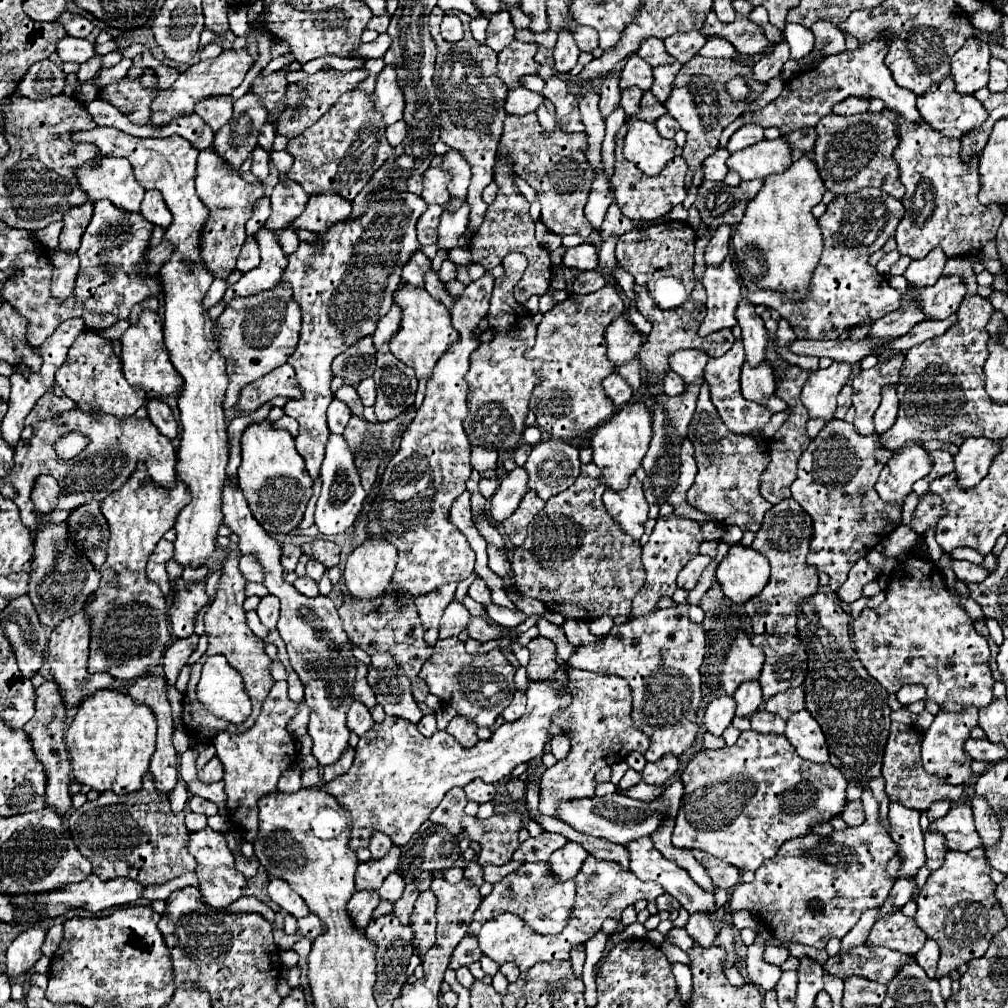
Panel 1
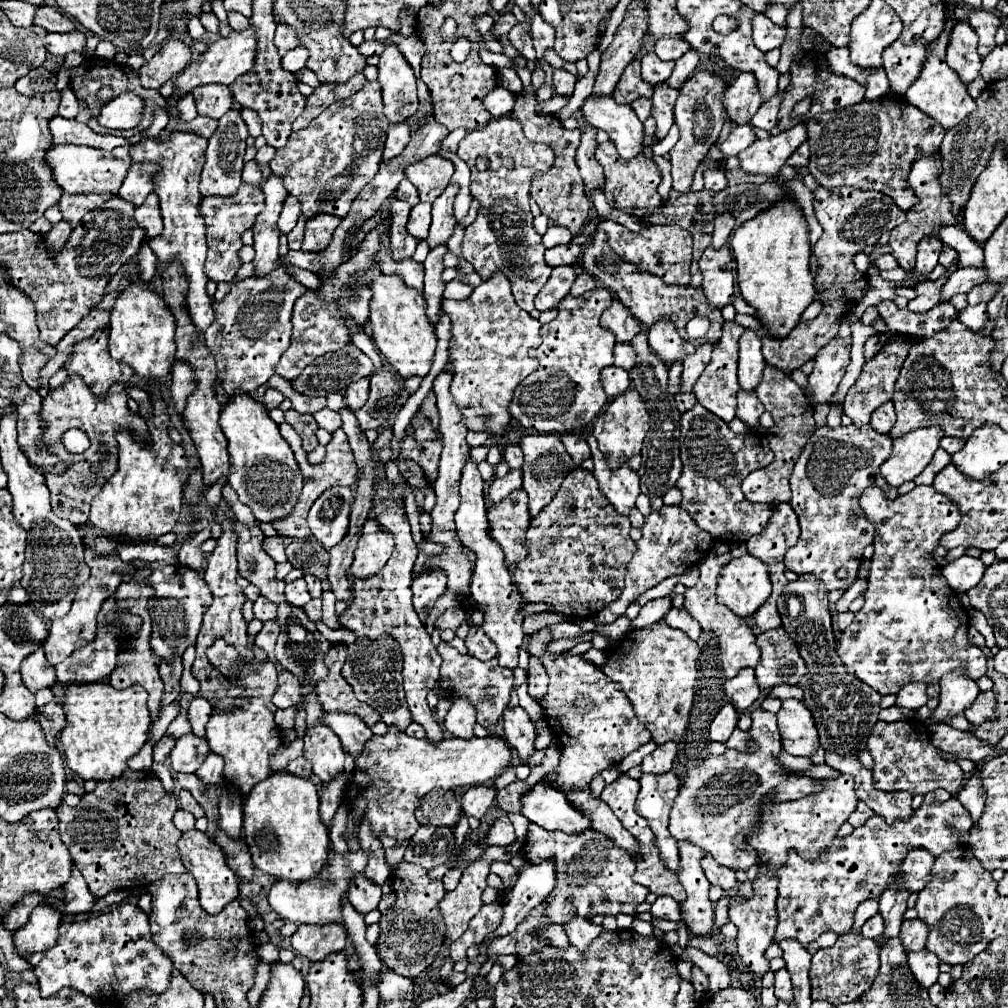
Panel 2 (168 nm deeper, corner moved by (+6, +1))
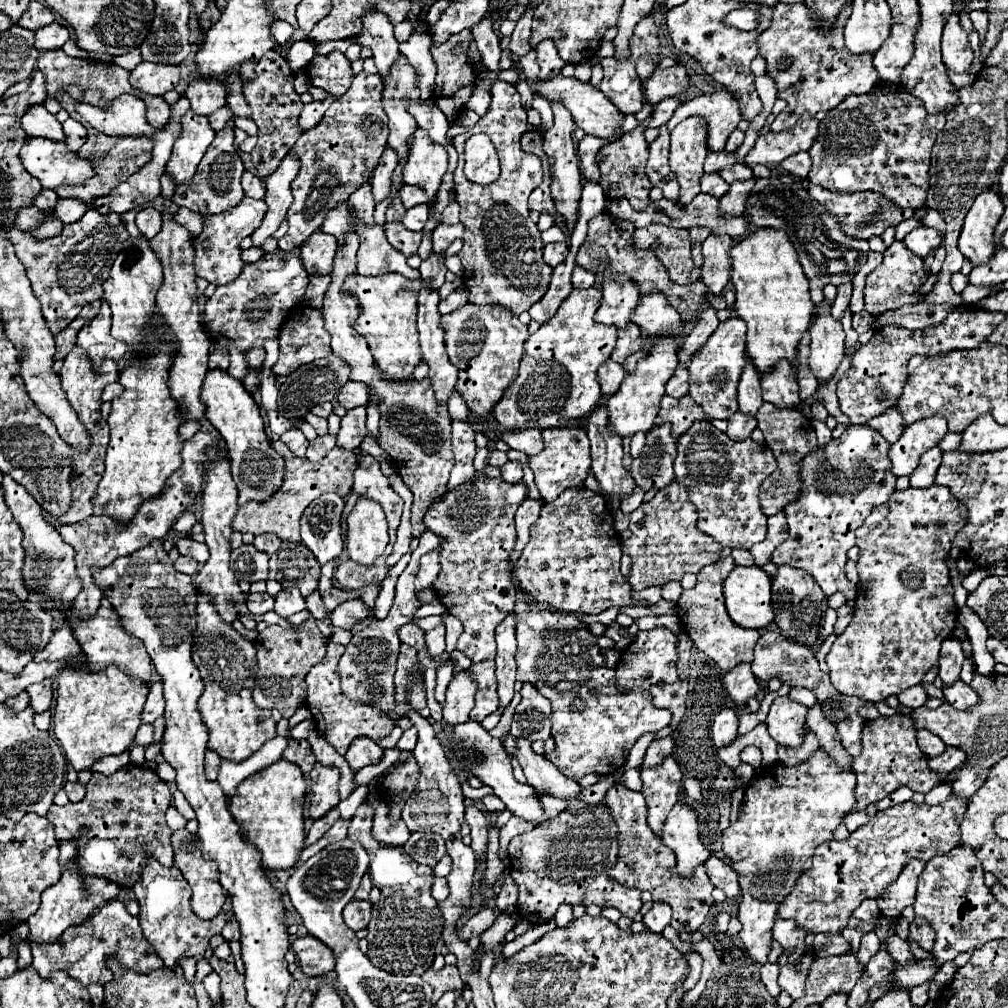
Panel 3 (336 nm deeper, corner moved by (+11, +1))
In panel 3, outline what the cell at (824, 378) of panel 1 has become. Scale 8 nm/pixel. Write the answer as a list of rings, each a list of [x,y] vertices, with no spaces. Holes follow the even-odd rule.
[[[823,299],[815,305],[815,321],[809,329],[811,335],[811,357],[809,367],[817,379],[827,381],[843,361],[845,333],[839,321],[831,315],[831,303]]]

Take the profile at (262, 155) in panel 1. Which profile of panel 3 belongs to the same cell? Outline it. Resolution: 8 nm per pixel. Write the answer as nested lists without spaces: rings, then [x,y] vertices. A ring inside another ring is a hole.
[[[245,171],[243,177],[241,177],[241,185],[243,185],[243,191],[245,191],[247,197],[253,197],[253,199],[263,199],[265,197],[265,191],[267,191],[265,183],[257,175]]]

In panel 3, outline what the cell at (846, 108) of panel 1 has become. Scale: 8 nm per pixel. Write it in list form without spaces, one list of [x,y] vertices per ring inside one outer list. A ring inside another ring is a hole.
[[[805,3],[775,5],[771,29],[759,35],[759,53],[767,61],[767,75],[777,85],[777,97],[787,101],[787,107],[775,117],[775,121],[771,123],[771,131],[779,133],[783,129],[791,129],[791,125],[795,125],[795,121],[803,113],[811,113],[821,121],[845,97],[869,93],[871,87],[879,81],[879,75],[875,73],[873,67],[873,55],[871,53],[855,55],[843,43],[843,27],[849,15],[851,15],[851,3],[847,3],[841,9],[831,29],[823,31],[819,29],[815,15],[809,11]],[[781,57],[793,61],[793,65],[787,71],[777,69]]]

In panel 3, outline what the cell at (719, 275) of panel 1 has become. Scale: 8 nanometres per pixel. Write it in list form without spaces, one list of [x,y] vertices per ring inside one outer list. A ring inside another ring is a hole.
[[[709,235],[703,241],[703,275],[701,281],[707,289],[715,295],[721,295],[725,285],[731,277],[731,255],[729,249],[733,247],[735,239],[729,235]]]

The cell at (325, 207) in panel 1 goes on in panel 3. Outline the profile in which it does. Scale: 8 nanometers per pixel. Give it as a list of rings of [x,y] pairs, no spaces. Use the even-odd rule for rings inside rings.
[[[315,231],[301,247],[301,261],[309,275],[329,275],[333,269],[333,257],[337,251],[335,237]]]

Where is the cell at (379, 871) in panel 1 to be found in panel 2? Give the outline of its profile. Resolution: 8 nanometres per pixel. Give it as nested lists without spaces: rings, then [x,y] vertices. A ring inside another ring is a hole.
[[[356,873],[354,881],[348,889],[348,899],[358,913],[368,913],[368,911],[376,909],[380,895],[382,895],[380,885],[370,881],[364,873]]]

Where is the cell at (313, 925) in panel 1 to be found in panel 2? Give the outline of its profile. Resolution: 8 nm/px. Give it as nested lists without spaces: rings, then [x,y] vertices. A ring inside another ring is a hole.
[[[340,921],[324,925],[298,925],[298,931],[290,937],[296,953],[308,957],[310,961],[322,961],[328,953],[346,949],[348,933],[346,925]]]

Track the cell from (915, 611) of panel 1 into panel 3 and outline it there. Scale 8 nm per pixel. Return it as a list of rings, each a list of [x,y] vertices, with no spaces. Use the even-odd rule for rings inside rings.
[[[933,483],[931,487],[925,487],[925,489],[909,487],[909,489],[903,489],[903,491],[895,491],[889,497],[889,501],[879,505],[879,507],[875,507],[871,511],[871,515],[865,519],[865,523],[857,529],[857,547],[861,549],[861,553],[859,553],[859,559],[857,559],[859,583],[857,583],[857,597],[855,597],[855,613],[853,613],[851,625],[845,629],[843,635],[837,637],[837,641],[833,643],[833,647],[831,647],[829,655],[827,655],[831,683],[833,683],[833,687],[839,693],[853,695],[853,697],[859,697],[863,701],[879,703],[879,701],[885,701],[889,695],[899,695],[907,687],[919,685],[923,675],[937,663],[939,647],[941,647],[943,639],[953,635],[953,629],[955,629],[955,623],[957,623],[957,607],[955,607],[955,601],[953,601],[953,585],[949,581],[949,567],[947,567],[945,561],[947,561],[949,551],[951,551],[951,541],[955,539],[957,531],[967,523],[967,517],[969,517],[967,515],[967,507],[959,499],[955,499],[947,487],[941,487],[941,485]]]

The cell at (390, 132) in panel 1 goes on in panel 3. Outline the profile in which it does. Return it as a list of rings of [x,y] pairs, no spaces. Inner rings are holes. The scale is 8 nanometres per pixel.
[[[385,149],[377,169],[375,169],[375,175],[373,175],[373,199],[375,203],[381,203],[383,199],[389,197],[389,191],[391,191],[391,185],[393,185],[393,169],[397,167],[397,161],[395,161],[395,153],[391,153],[391,149]]]

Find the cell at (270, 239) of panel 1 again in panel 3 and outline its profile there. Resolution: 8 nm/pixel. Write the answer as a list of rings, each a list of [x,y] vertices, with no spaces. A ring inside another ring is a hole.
[[[287,155],[279,169],[267,177],[265,185],[267,185],[267,193],[265,193],[265,203],[269,205],[269,211],[261,223],[259,229],[255,229],[255,233],[251,235],[255,245],[261,245],[267,237],[271,237],[277,227],[281,225],[281,221],[285,219],[285,213],[293,201],[291,195],[291,183],[299,173],[299,159],[295,155]]]

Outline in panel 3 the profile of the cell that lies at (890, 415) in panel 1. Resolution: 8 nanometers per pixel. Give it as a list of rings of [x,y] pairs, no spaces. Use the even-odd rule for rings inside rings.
[[[889,409],[887,413],[879,415],[879,417],[873,417],[869,421],[869,427],[873,427],[875,431],[879,431],[889,443],[895,443],[899,441],[905,425],[903,425],[903,417],[897,409]]]

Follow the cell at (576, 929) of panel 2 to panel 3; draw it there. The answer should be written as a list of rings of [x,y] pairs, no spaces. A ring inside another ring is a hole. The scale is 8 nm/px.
[[[561,905],[559,911],[555,913],[555,921],[557,921],[557,927],[565,927],[573,921],[573,913],[571,913],[571,907],[569,905]]]

